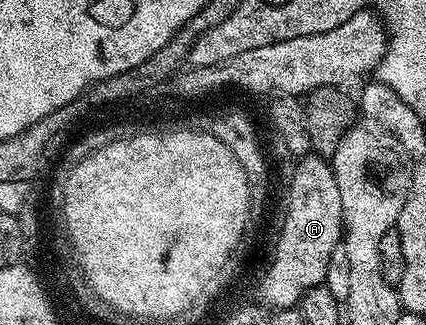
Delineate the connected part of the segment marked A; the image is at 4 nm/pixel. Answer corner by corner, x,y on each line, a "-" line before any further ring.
315,153
306,154
306,162
292,183
292,205
284,226
285,238
280,239
276,265
264,279
268,303
292,303
298,295
321,286
328,278
330,253
341,246
344,234
342,193
334,181
332,164

